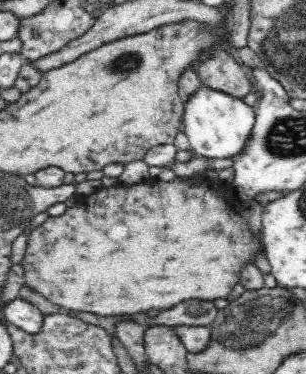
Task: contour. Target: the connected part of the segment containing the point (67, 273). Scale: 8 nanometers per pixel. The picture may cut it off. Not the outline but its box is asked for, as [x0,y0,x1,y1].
[21,176,263,316]

